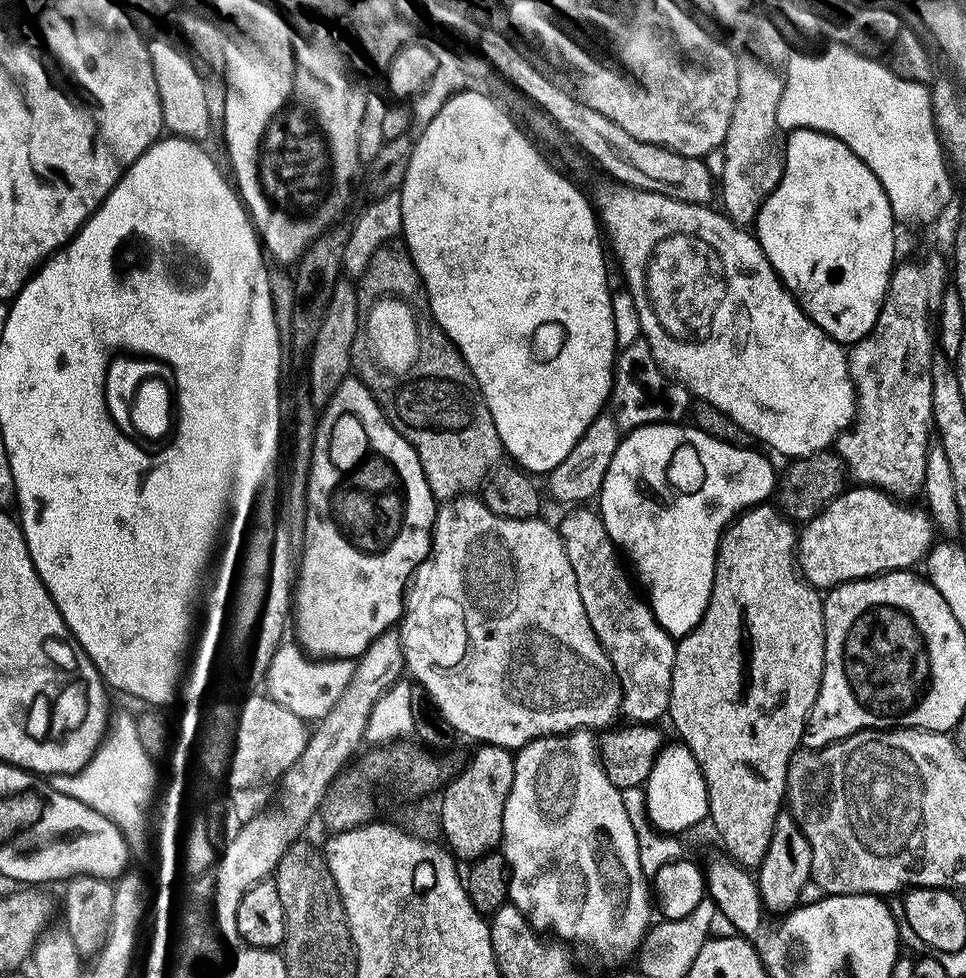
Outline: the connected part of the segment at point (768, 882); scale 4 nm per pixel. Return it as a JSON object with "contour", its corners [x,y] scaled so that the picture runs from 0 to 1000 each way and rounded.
{"contour":[[[808,828],[805,832],[793,877],[789,877],[781,899],[787,912],[787,923],[796,934],[815,935],[829,923],[828,912],[841,900],[841,870],[834,853],[819,829]]]}

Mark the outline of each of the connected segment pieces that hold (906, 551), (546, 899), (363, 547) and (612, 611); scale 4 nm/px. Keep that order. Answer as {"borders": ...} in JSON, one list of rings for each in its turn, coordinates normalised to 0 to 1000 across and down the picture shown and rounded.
{"borders":[[[[882,497],[871,503],[869,507],[863,508],[842,532],[835,533],[827,541],[826,551],[824,553],[824,575],[832,592],[846,603],[860,603],[866,601],[869,597],[875,597],[881,593],[894,593],[898,589],[910,589],[916,585],[931,585],[948,579],[944,577],[950,576],[951,578],[958,572],[967,555],[967,549],[965,549],[965,546],[967,547],[967,537],[965,530],[955,518],[943,519],[940,515],[943,514],[933,513],[931,510],[920,507],[912,499],[900,499],[898,497]]],[[[598,744],[594,748],[581,748],[579,753],[559,753],[550,757],[543,765],[533,770],[532,779],[532,804],[524,816],[524,828],[520,836],[520,870],[522,878],[526,881],[526,919],[532,927],[550,943],[556,951],[568,949],[572,958],[581,962],[593,961],[596,965],[613,965],[613,969],[619,976],[627,982],[646,982],[654,976],[666,966],[667,958],[670,957],[677,938],[677,916],[673,911],[672,897],[668,896],[665,884],[661,881],[660,857],[656,845],[653,844],[652,835],[648,832],[645,823],[643,807],[627,796],[627,791],[621,782],[621,770],[619,757],[608,744]]],[[[361,387],[353,391],[350,399],[334,414],[327,431],[325,444],[324,472],[321,473],[320,497],[317,501],[316,538],[314,544],[313,563],[308,569],[304,604],[304,642],[305,653],[312,663],[320,669],[334,669],[340,673],[359,675],[372,673],[385,656],[396,646],[405,643],[413,635],[418,624],[418,603],[422,600],[431,580],[443,569],[447,560],[447,539],[451,533],[452,511],[447,508],[445,497],[441,493],[441,485],[437,481],[437,472],[433,472],[433,464],[424,452],[412,441],[402,422],[395,416],[391,405],[385,402],[382,394],[370,387]]],[[[593,518],[593,524],[586,525],[578,535],[586,571],[590,571],[594,591],[598,591],[598,608],[602,611],[602,620],[607,620],[607,632],[611,632],[611,640],[621,653],[621,660],[627,665],[642,696],[645,731],[650,731],[649,735],[654,738],[679,738],[692,727],[701,655],[693,646],[685,644],[677,632],[674,620],[660,604],[638,555],[631,546],[627,546],[620,522],[613,520],[612,524],[607,518]]]]}

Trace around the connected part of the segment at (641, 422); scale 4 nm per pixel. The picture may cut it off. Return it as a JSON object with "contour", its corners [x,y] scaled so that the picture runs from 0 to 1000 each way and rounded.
{"contour":[[[664,346],[645,353],[641,357],[638,366],[638,375],[634,381],[634,404],[631,406],[631,422],[638,428],[643,443],[649,444],[657,438],[664,438],[670,434],[694,434],[704,431],[713,424],[714,402],[709,393],[705,393],[699,384],[693,384],[692,380],[680,370],[675,361],[675,355],[671,349]]]}

